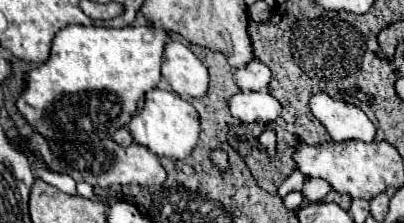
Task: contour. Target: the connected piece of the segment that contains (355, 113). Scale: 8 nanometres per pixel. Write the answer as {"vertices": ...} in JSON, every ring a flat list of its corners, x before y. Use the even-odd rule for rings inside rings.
{"vertices":[[325,93,313,95,309,105,311,105,311,113,325,125,333,141,337,143,347,139,373,141,375,125,359,107,345,101,331,99]]}

